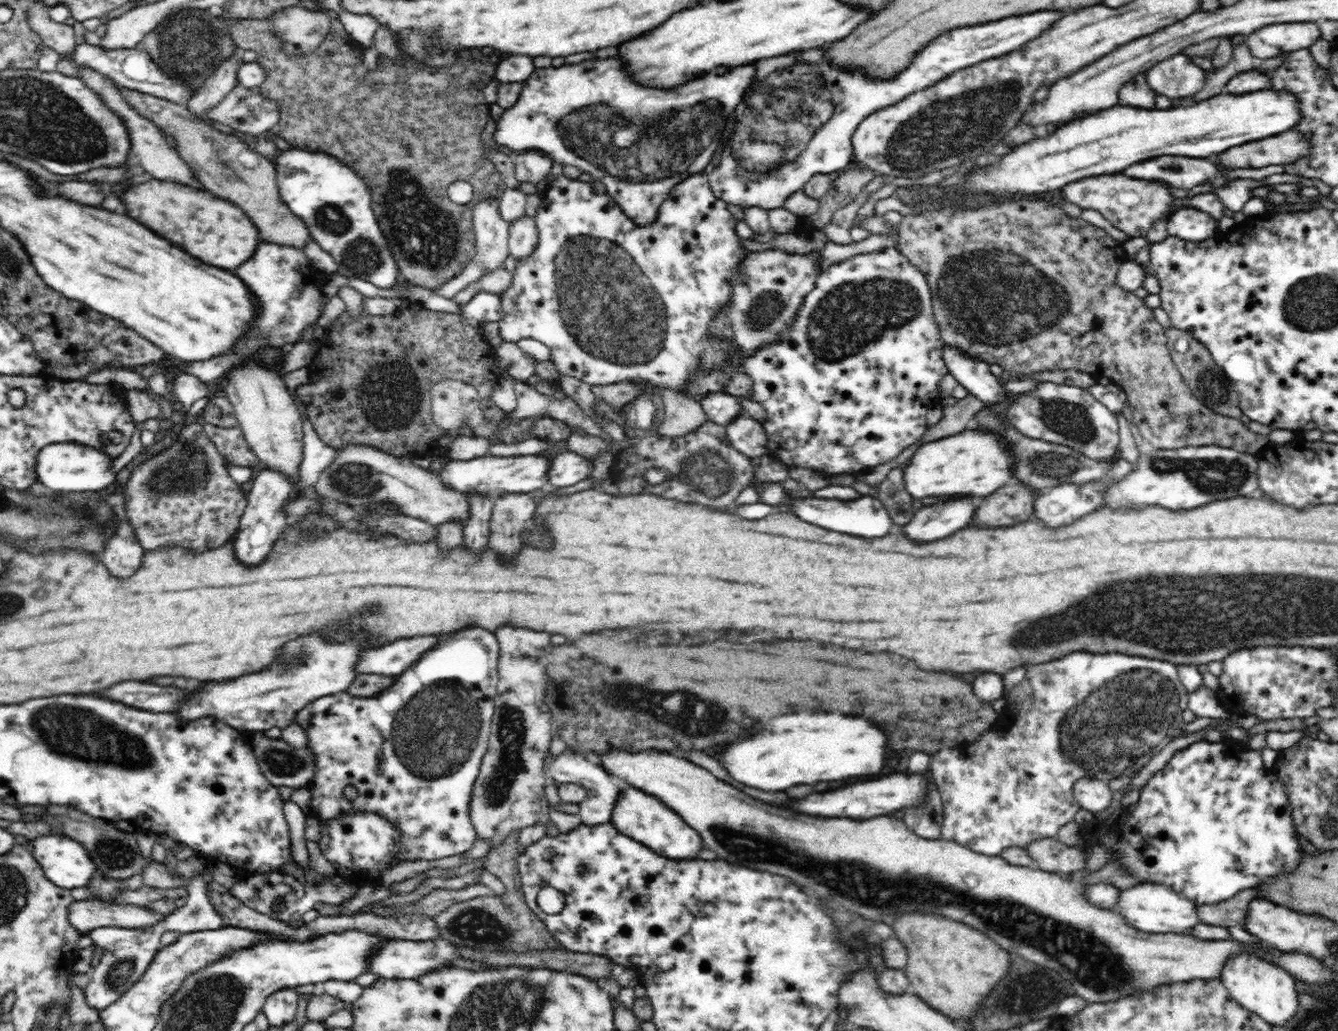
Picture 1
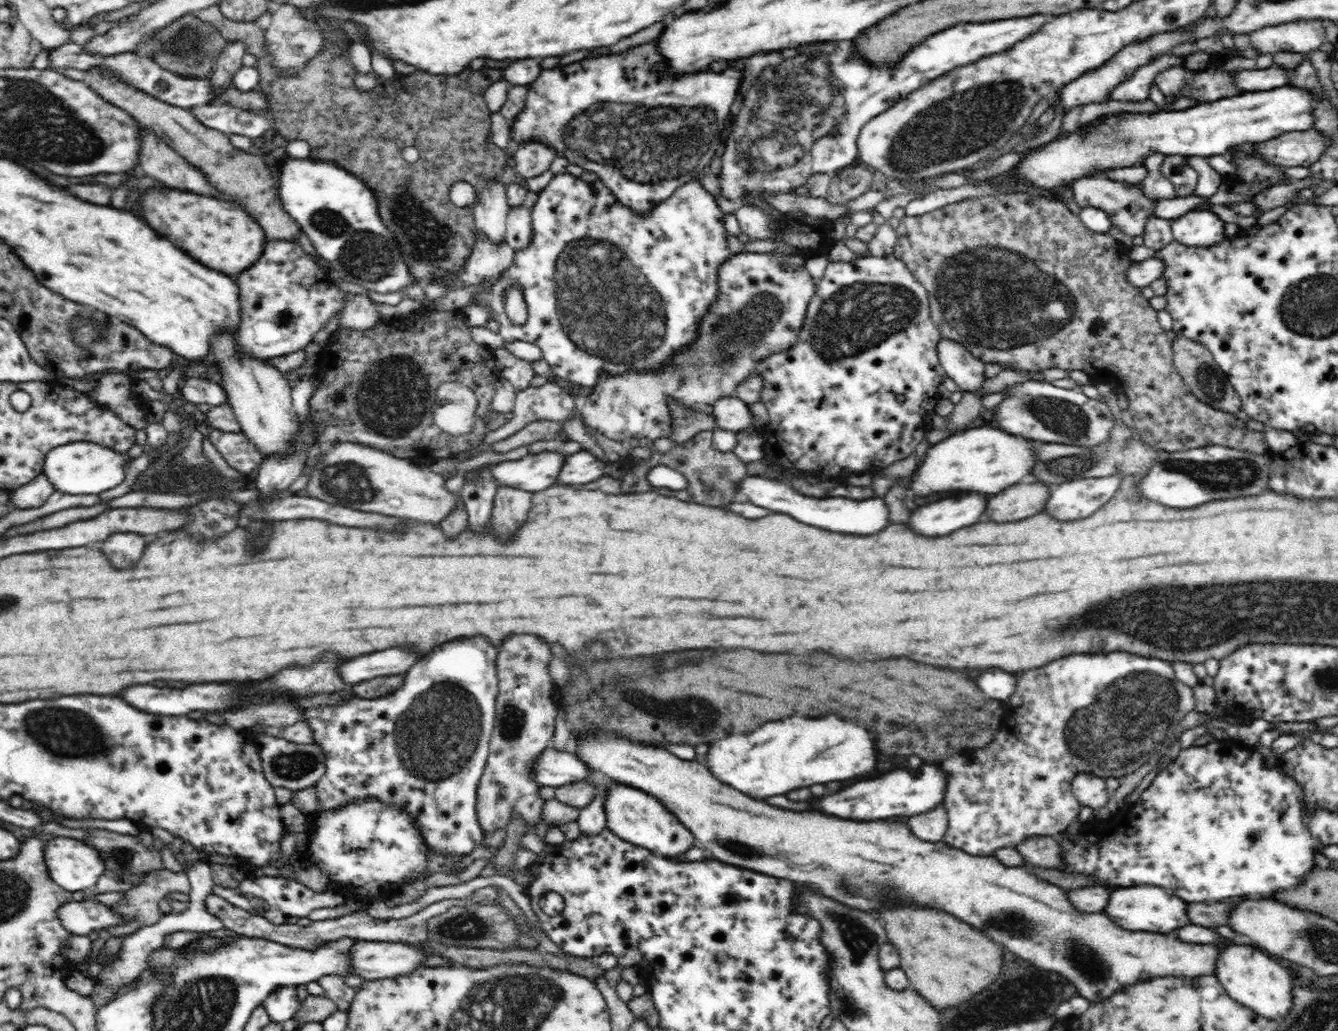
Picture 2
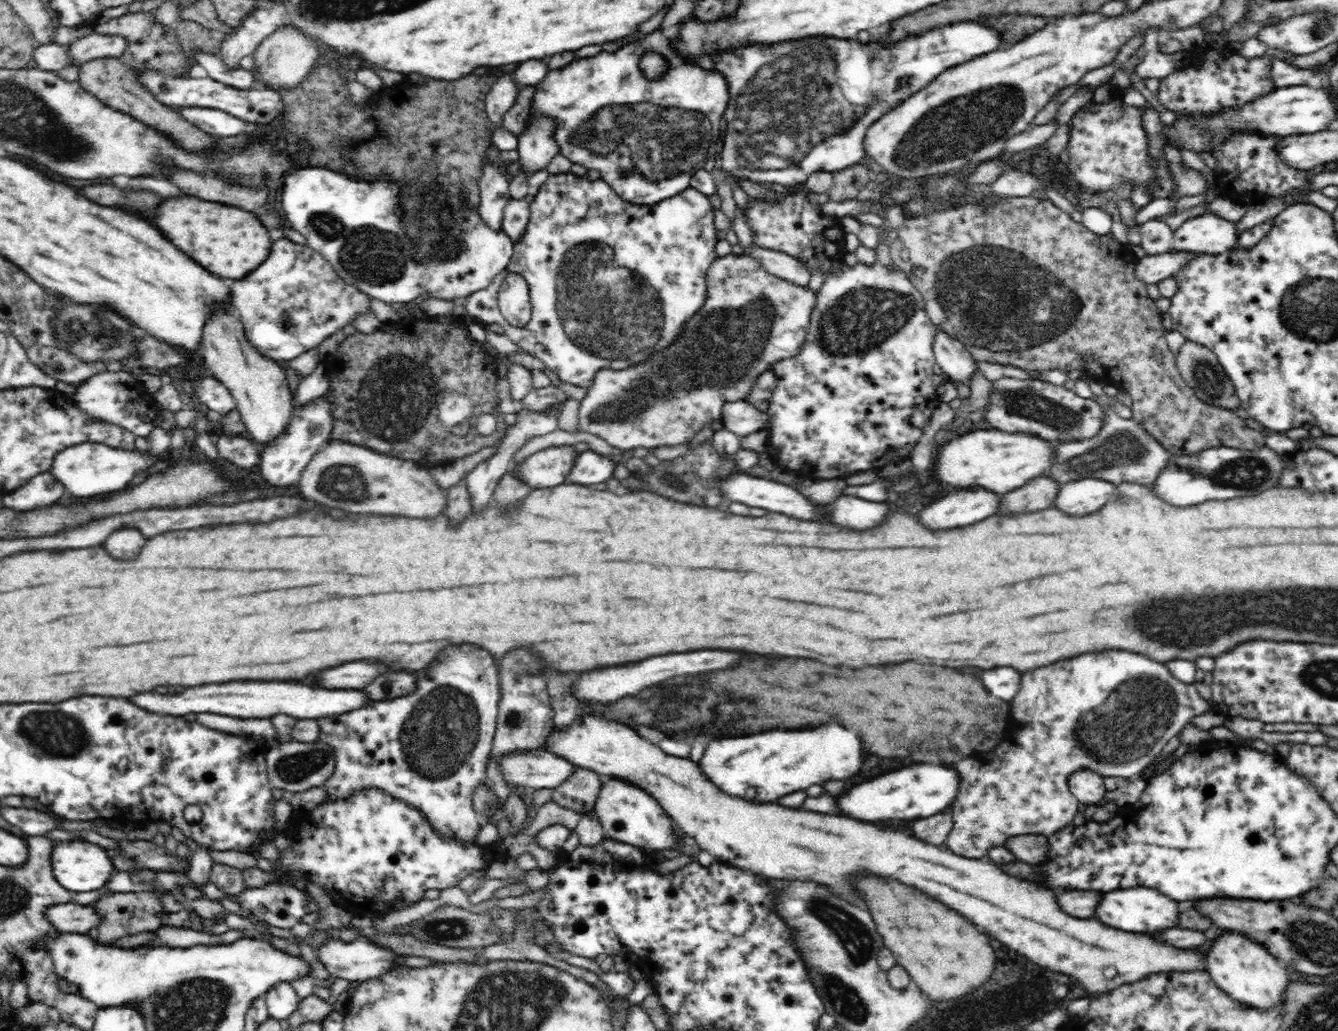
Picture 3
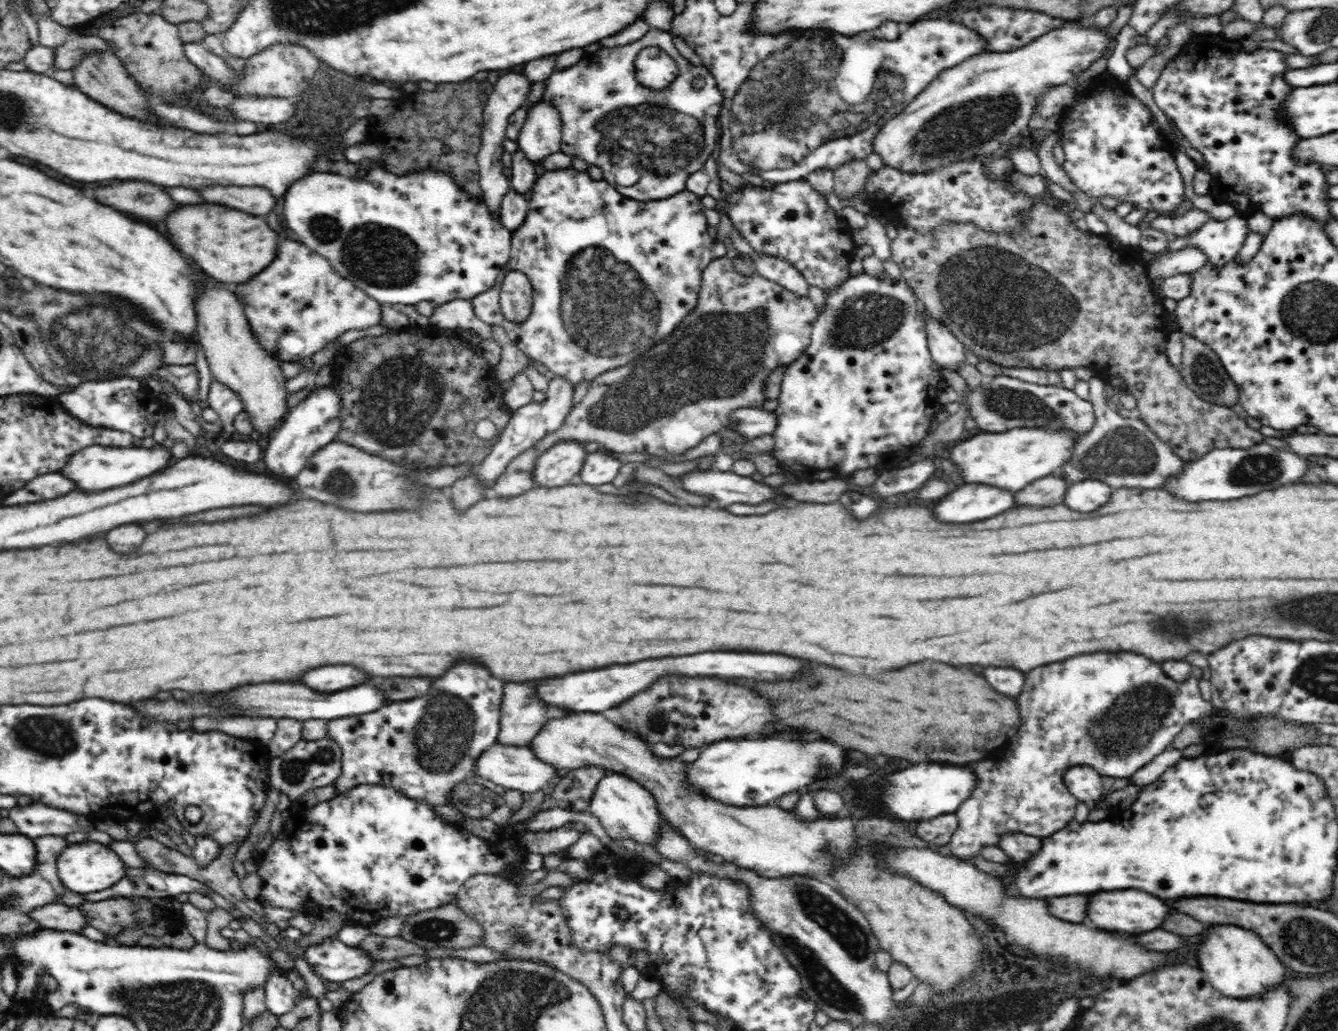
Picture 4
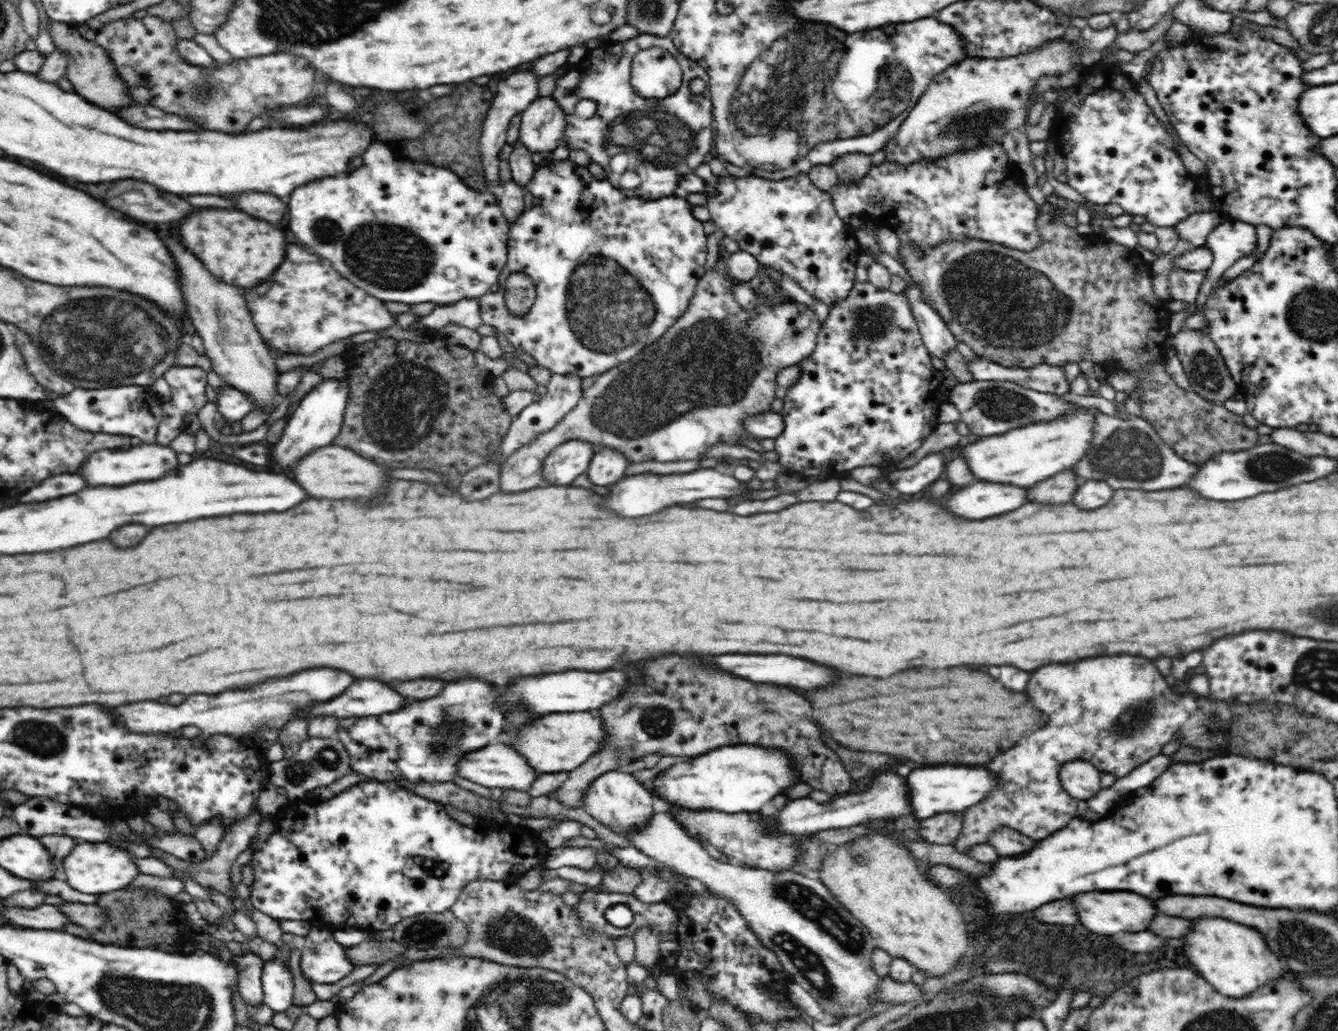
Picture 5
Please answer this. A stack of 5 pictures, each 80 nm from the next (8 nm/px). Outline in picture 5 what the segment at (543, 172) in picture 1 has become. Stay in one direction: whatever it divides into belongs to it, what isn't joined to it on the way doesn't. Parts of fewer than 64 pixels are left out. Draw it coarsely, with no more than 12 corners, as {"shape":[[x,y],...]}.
{"shape":[[552,97],[521,113],[518,143],[553,151],[564,139],[566,116]]}

